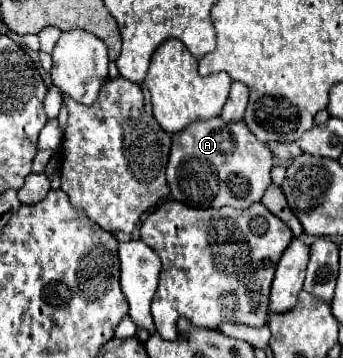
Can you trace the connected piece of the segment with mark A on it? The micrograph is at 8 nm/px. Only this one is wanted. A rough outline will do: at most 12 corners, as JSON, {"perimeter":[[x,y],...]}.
{"perimeter":[[244,121],[172,135],[168,185],[188,207],[244,209],[272,151]]}

